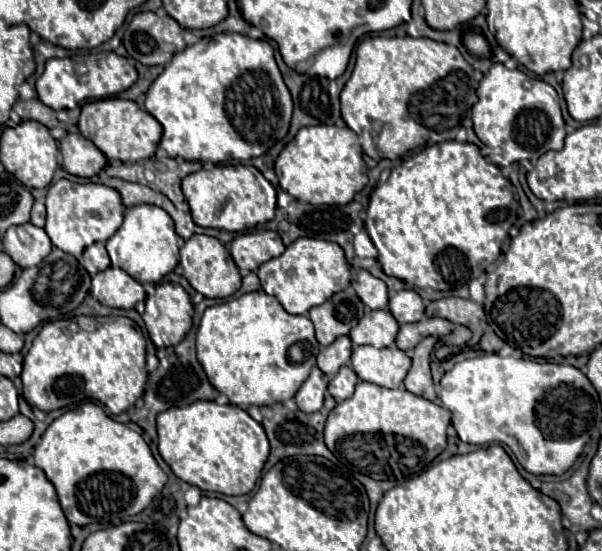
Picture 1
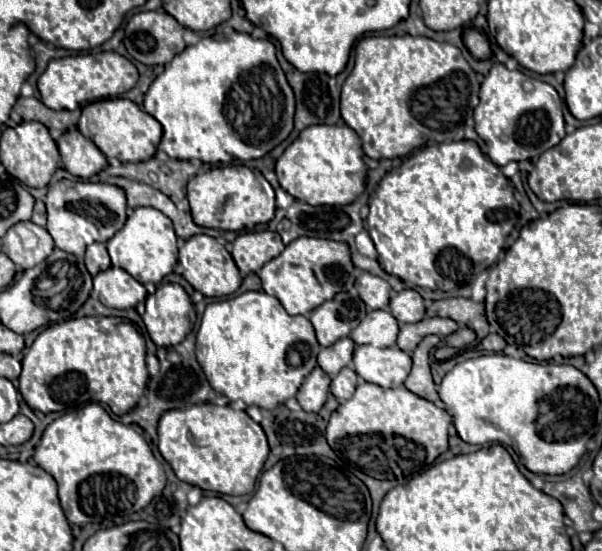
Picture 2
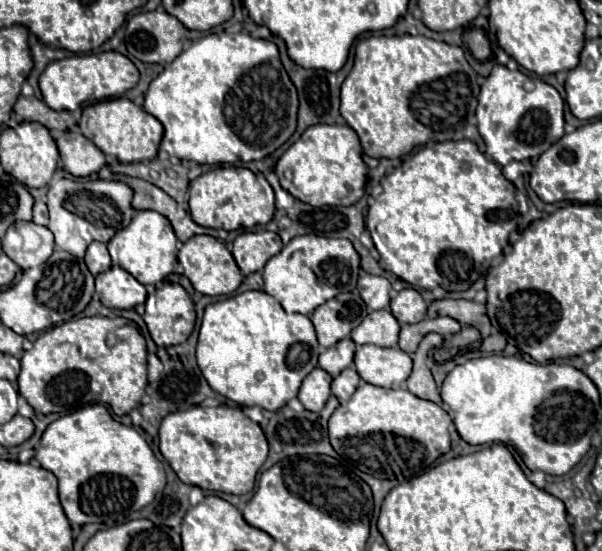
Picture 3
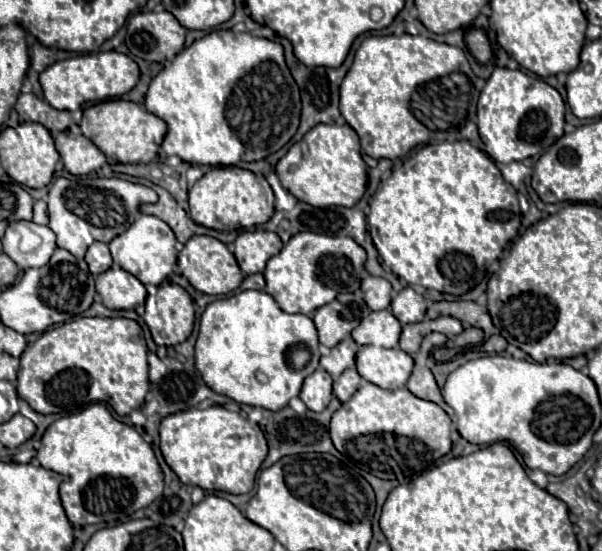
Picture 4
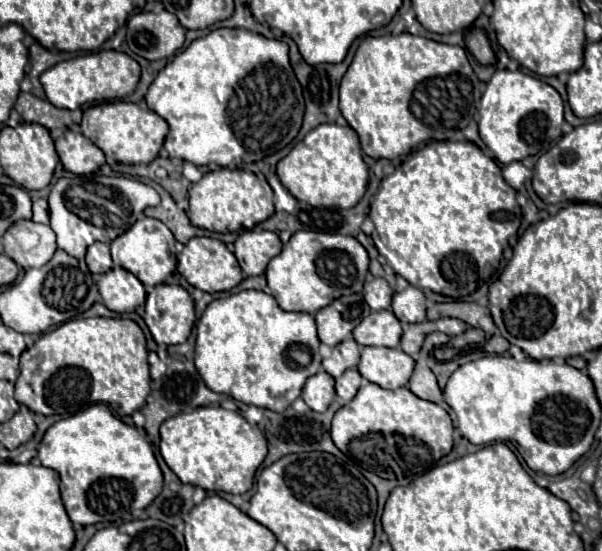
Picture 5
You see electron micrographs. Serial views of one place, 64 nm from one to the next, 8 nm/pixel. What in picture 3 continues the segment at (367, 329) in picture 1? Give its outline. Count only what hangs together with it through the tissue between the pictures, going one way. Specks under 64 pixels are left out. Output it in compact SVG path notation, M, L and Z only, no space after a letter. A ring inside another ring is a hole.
M376 310L370 312L358 328L352 332L352 340L356 344L374 344L374 346L396 346L398 344L400 324L394 320L390 310Z

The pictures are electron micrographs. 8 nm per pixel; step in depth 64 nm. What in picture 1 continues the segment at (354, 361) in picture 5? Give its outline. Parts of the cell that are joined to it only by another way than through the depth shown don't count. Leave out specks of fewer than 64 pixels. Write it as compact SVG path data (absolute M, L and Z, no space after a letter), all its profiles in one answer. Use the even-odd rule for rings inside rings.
M340 336L338 340L334 340L334 344L326 346L320 350L318 354L318 368L328 376L334 378L336 372L350 362L350 350L352 350L352 342L348 336Z

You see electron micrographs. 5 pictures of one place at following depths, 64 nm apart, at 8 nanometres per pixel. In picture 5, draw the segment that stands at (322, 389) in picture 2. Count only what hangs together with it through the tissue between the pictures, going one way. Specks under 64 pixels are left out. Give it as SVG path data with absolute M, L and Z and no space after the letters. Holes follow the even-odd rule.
M320 370L314 376L310 376L302 388L302 400L314 410L314 412L326 412L330 402L334 400L334 378Z

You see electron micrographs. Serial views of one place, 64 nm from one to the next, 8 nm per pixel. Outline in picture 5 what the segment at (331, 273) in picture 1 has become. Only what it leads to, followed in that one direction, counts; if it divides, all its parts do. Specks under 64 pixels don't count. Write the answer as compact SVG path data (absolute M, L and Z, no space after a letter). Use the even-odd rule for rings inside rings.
M296 232L290 242L274 256L266 268L270 294L276 298L278 306L286 312L306 312L316 314L320 308L328 306L344 294L356 294L368 274L368 254L364 246L342 234L324 232Z

